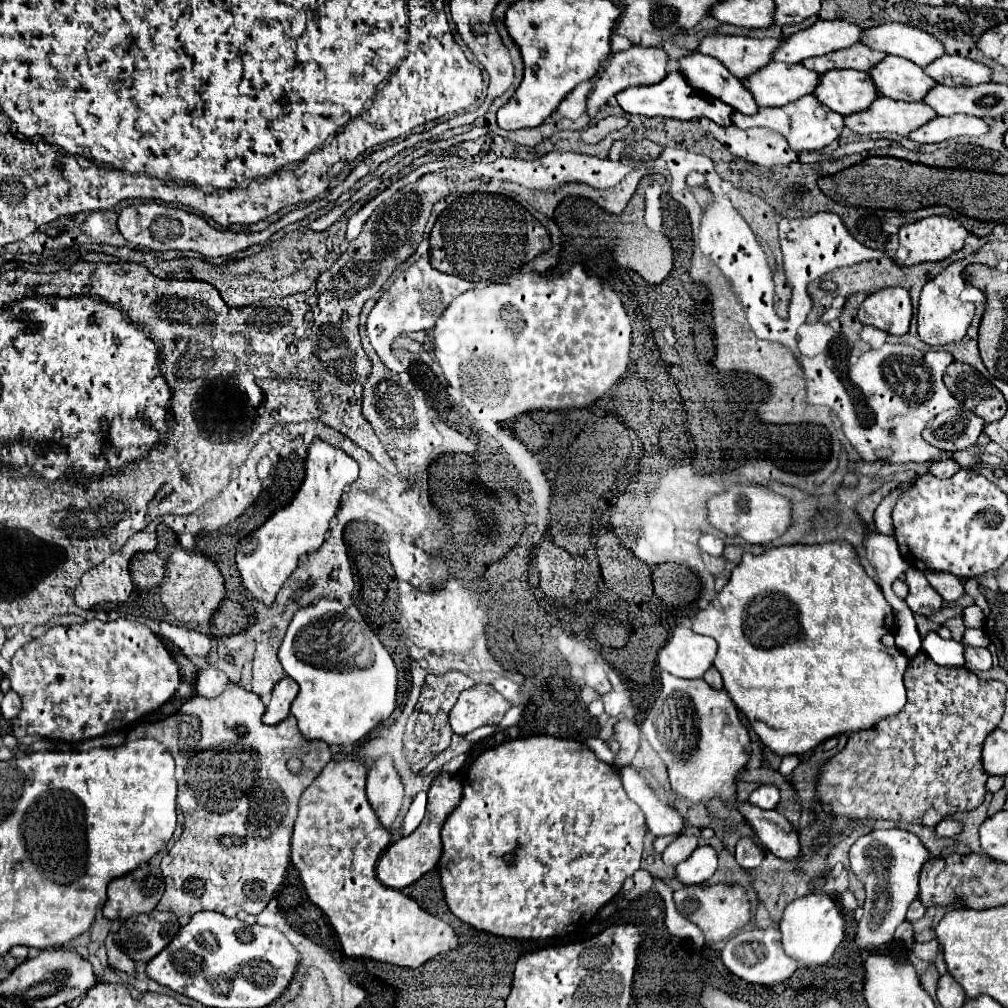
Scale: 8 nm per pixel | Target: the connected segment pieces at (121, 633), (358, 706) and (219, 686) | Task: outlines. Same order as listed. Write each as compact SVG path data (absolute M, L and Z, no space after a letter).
M119 618L115 622L101 622L101 620L90 620L73 626L53 626L47 634L35 638L33 642L25 644L23 648L19 648L11 660L11 672L9 672L9 680L11 680L11 688L21 696L23 700L23 708L19 712L19 724L21 728L25 728L27 734L39 734L39 736L47 736L53 740L65 740L65 742L81 742L81 740L89 740L95 736L103 736L115 730L123 730L129 724L133 724L137 718L157 710L159 706L163 706L172 699L180 685L179 667L175 664L175 660L169 656L167 648L162 640L147 628L141 622L133 622L133 620L125 620Z
M323 598L299 608L279 648L279 660L287 676L299 684L299 694L291 704L291 714L297 718L299 730L307 740L323 740L329 746L353 744L367 736L379 722L391 716L387 712L389 708L381 710L379 706L391 706L391 712L395 710L397 668L385 646L379 642L355 606L343 606L339 600Z
M207 668L197 680L197 690L201 696L217 696L227 684L229 684L229 678L223 672L215 668Z

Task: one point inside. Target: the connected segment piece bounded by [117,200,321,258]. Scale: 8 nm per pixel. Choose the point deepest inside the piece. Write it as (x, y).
(154, 226)

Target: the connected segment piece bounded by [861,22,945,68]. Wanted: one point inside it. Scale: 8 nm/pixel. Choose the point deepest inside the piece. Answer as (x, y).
(912, 43)

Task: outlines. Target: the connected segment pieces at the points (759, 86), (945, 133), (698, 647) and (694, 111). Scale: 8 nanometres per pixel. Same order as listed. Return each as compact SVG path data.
M773 62L755 72L743 84L753 92L759 106L783 106L811 94L819 84L819 74L803 64Z
M957 114L949 118L937 116L935 120L929 120L925 128L911 132L909 138L919 144L927 144L927 142L937 144L957 136L983 136L985 132L989 132L989 128L991 126L979 116L965 116L965 114Z
M677 626L671 640L661 648L657 662L661 670L677 678L703 678L717 654L717 642L709 636L693 632L689 626Z
M669 72L659 84L653 86L637 86L627 88L617 94L619 106L629 114L641 114L641 116L663 116L663 118L675 118L675 120L693 120L693 118L709 118L715 124L729 126L733 124L733 108L721 104L721 100L713 100L711 96L705 96L701 92L693 92L689 84L685 84L681 72Z

